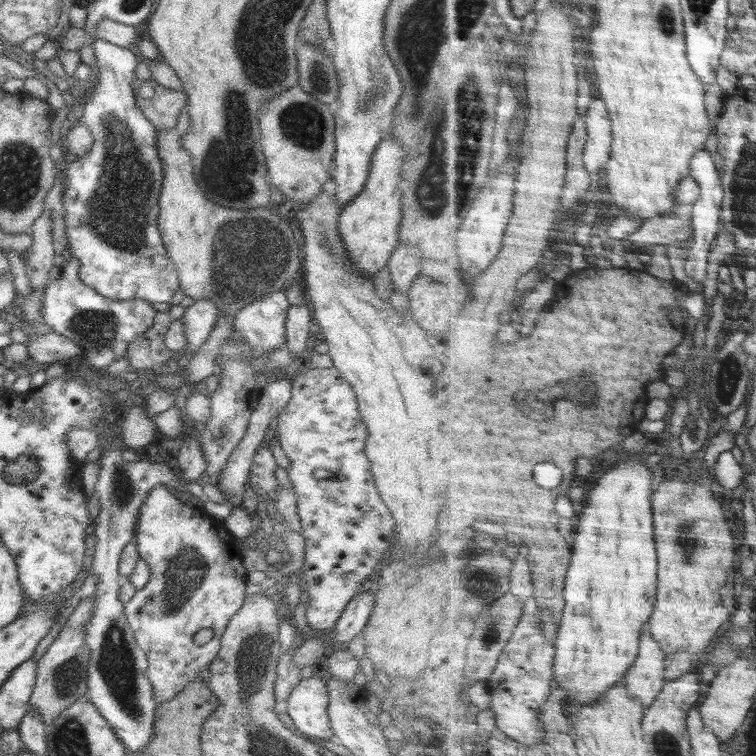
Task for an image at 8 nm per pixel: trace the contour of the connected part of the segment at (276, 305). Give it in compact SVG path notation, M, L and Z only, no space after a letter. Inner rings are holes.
M284 291L265 294L237 310L233 330L244 337L259 355L287 342L286 320L290 302Z

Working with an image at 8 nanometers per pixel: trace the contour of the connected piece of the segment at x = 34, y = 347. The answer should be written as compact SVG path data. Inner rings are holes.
M53 332L32 337L27 342L27 347L29 356L44 370L52 363L67 362L70 357L85 353L77 342Z

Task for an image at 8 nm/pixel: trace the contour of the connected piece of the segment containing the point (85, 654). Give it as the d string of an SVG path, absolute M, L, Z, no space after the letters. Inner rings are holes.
M94 594L80 599L79 604L62 626L62 630L58 632L58 636L48 646L44 656L36 662L36 681L28 702L28 712L34 710L36 714L40 714L46 728L74 702L86 701L90 649L84 637L93 615L93 602L95 602Z

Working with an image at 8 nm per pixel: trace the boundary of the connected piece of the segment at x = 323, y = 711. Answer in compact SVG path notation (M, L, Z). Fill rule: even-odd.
M321 677L306 678L294 688L284 712L290 716L302 736L323 741L335 739L328 716L329 695Z

